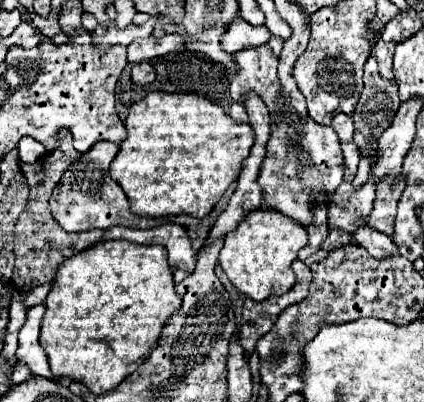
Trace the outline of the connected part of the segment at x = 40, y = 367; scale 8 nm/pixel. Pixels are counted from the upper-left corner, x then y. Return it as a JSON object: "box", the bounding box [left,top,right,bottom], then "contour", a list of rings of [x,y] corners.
{"box":[17,304,51,378],"contour":[[[37,304],[37,306],[27,310],[27,322],[25,322],[25,326],[21,328],[21,334],[19,334],[17,358],[21,362],[25,362],[31,368],[33,374],[51,378],[47,356],[45,356],[45,352],[39,346],[39,326],[41,326],[43,314],[45,314],[45,306],[43,304]]]}

